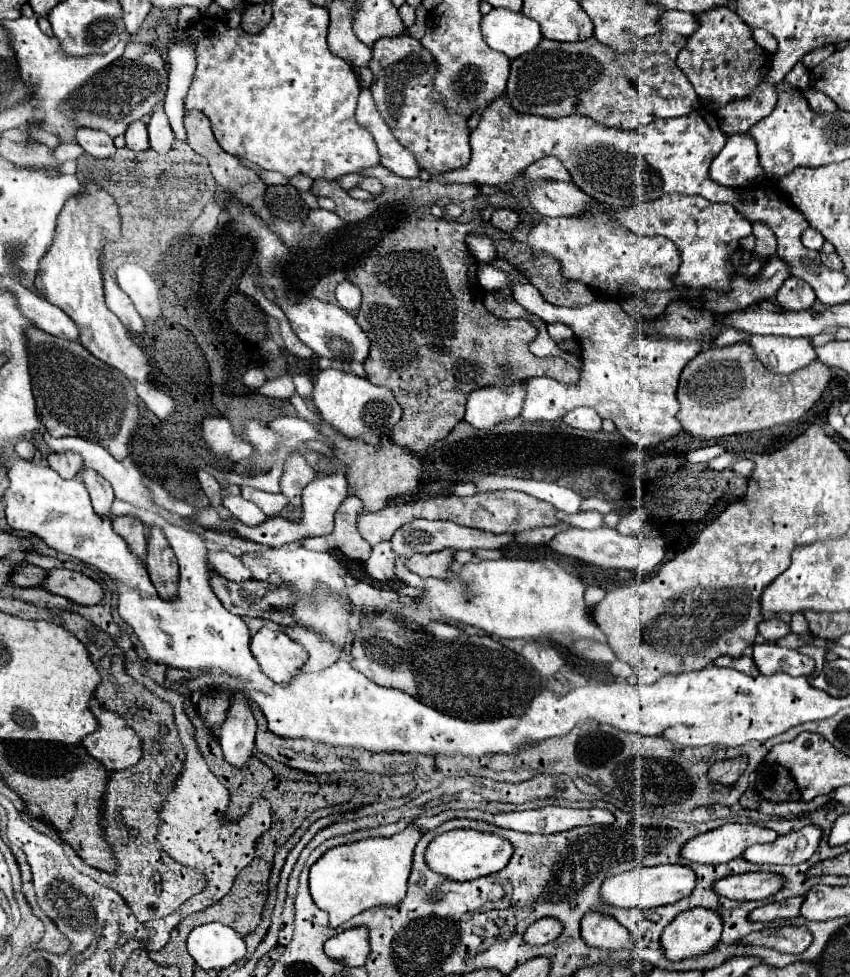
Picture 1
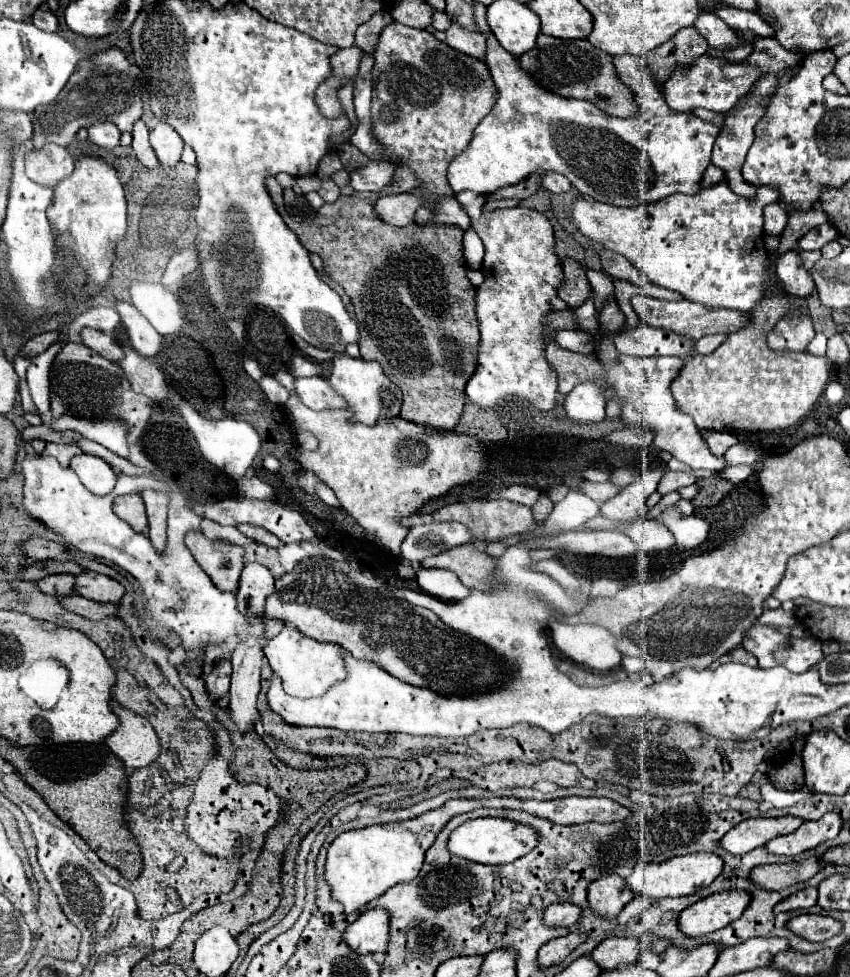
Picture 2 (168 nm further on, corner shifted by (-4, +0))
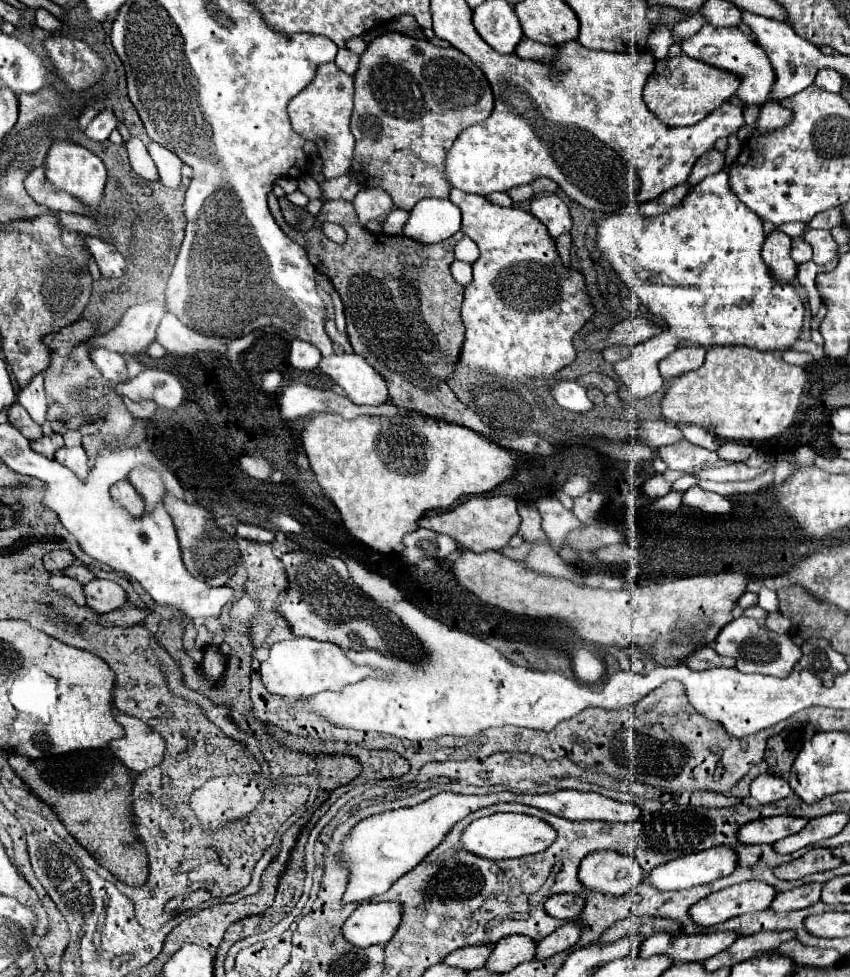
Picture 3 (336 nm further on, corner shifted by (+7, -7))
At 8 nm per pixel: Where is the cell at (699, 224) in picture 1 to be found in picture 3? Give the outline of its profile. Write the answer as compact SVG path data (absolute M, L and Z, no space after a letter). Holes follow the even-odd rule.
M725 171L705 177L675 209L657 217L631 215L622 209L599 221L595 247L641 303L669 327L667 333L655 337L655 345L637 345L627 359L615 363L615 373L625 381L631 395L647 397L661 389L663 377L657 363L673 353L679 341L697 343L701 347L743 345L761 351L787 351L795 345L803 327L803 303L791 285L781 285L771 279L761 257L763 243L763 221L729 191Z

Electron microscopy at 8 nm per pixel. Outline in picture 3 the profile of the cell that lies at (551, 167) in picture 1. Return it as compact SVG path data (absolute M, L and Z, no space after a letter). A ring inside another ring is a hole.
M557 193L535 197L531 201L531 213L547 227L553 239L561 237L571 229L571 215L567 205L561 201Z

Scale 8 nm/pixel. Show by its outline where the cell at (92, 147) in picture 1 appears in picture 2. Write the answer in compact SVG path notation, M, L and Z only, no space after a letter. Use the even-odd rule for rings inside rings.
M98 122L88 128L88 138L102 148L116 148L120 144L120 130L112 122Z

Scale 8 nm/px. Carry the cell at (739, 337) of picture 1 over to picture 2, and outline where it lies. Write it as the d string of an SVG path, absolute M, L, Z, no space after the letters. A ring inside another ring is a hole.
M712 334L712 336L704 336L704 338L700 338L696 344L694 344L694 350L698 352L698 354L710 354L710 352L714 352L722 342L724 342L724 334Z

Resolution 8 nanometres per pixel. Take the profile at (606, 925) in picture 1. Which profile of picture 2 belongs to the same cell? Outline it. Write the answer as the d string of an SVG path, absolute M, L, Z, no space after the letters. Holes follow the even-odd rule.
M606 872L596 878L588 886L588 902L592 910L596 910L604 918L616 918L616 914L624 908L624 904L634 896L634 892L626 886L624 878L616 872Z

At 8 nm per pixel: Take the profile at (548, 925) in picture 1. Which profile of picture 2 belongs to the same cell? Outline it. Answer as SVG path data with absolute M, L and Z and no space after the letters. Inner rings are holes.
M556 902L550 904L544 912L544 920L548 922L548 926L574 926L580 920L582 908L570 902Z

